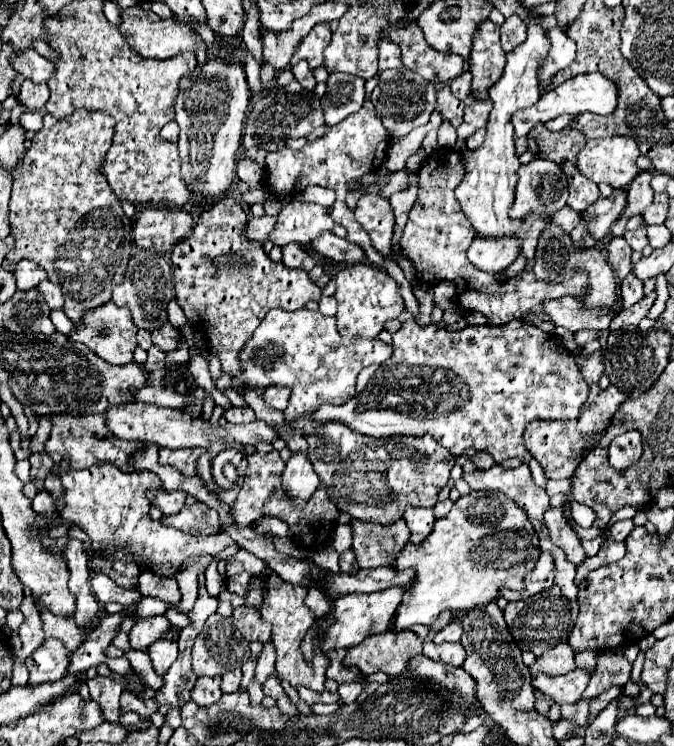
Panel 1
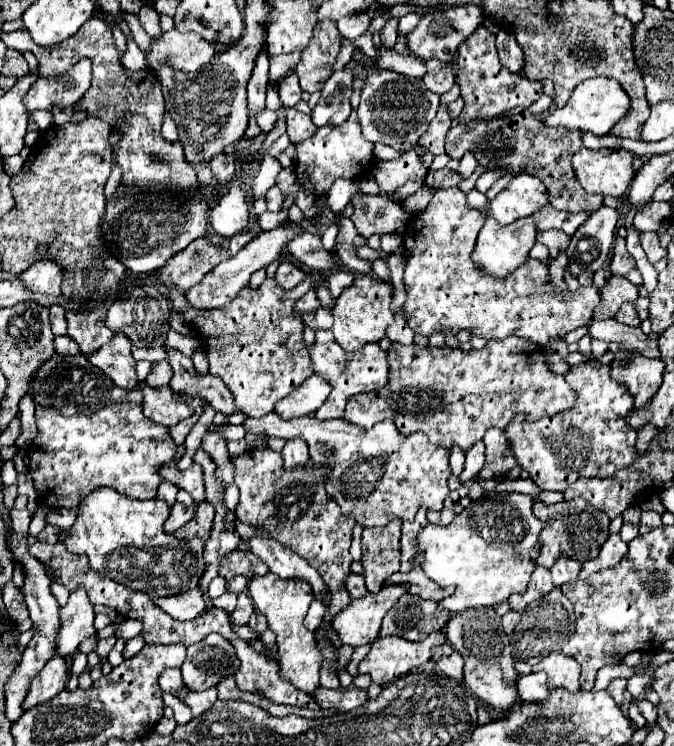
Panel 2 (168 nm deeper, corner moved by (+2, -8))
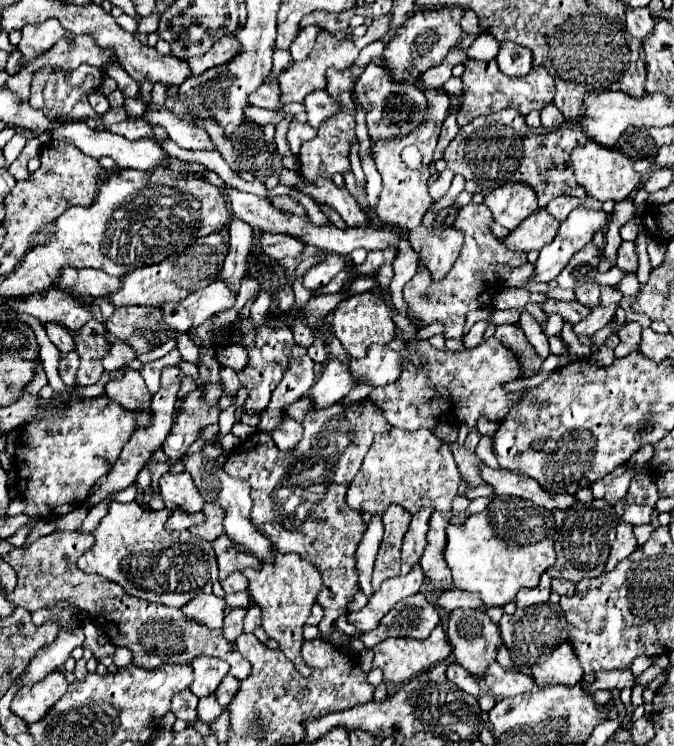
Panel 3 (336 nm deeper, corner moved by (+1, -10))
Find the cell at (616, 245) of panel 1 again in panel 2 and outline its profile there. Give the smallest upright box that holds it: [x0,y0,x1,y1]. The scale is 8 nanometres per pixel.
[611,236,635,276]

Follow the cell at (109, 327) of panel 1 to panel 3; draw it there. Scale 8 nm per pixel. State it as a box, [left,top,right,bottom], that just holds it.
[104,366,152,428]

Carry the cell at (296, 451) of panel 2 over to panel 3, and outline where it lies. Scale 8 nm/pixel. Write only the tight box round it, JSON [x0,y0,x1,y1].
[272,418,302,450]

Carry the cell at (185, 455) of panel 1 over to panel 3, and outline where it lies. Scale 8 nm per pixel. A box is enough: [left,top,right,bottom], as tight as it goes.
[160,472,204,514]

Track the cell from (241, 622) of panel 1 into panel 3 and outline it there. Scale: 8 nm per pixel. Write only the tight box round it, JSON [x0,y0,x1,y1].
[244,604,260,632]

